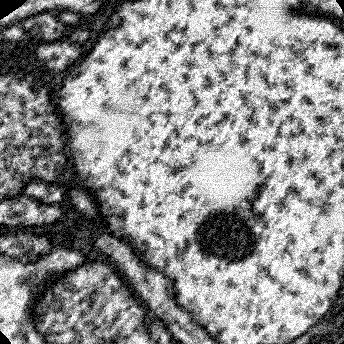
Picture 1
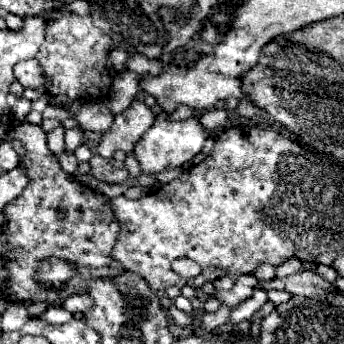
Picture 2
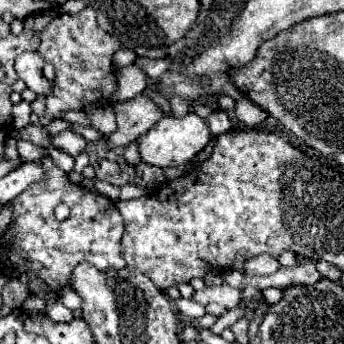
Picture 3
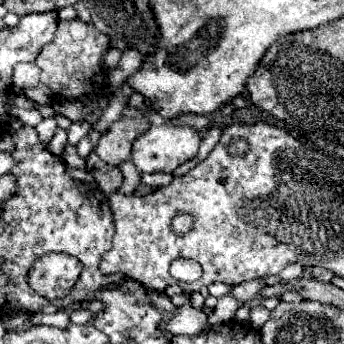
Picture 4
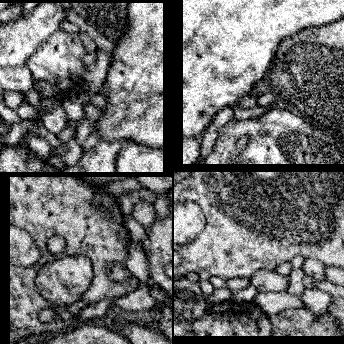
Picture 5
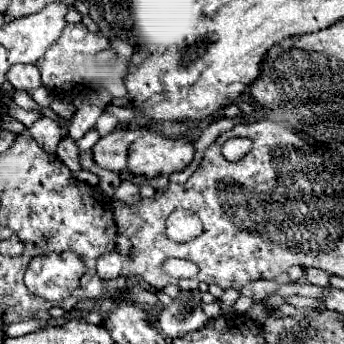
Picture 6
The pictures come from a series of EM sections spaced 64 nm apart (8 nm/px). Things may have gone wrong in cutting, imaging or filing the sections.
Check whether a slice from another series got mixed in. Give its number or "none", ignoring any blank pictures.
1

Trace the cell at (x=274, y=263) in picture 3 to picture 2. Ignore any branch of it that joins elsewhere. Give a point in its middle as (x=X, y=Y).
(x=266, y=273)

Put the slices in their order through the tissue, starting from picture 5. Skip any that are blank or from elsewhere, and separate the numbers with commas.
5, 6, 4, 2, 3

